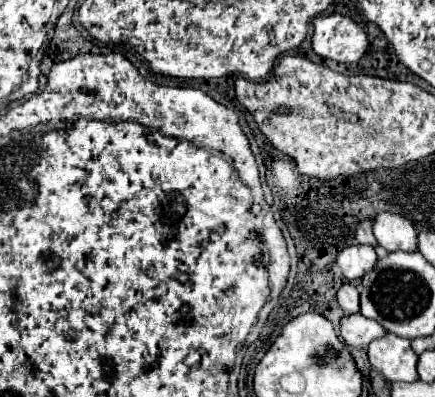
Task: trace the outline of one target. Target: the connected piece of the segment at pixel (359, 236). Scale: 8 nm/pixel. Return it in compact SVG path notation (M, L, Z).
M362 219L356 223L356 233L354 233L356 241L358 243L366 243L366 245L372 245L372 247L378 247L374 235L372 235L372 221L370 219Z

